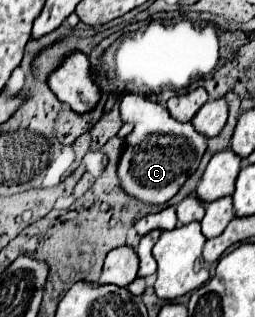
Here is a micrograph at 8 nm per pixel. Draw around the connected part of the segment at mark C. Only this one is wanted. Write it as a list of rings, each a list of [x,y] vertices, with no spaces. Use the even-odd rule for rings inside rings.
[[[126,95],[120,103],[124,123],[134,123],[134,131],[126,137],[126,147],[120,157],[120,185],[140,201],[162,205],[172,199],[184,181],[198,169],[206,151],[206,137],[196,133],[192,123],[180,123],[170,117],[168,109],[144,99],[142,95]]]

